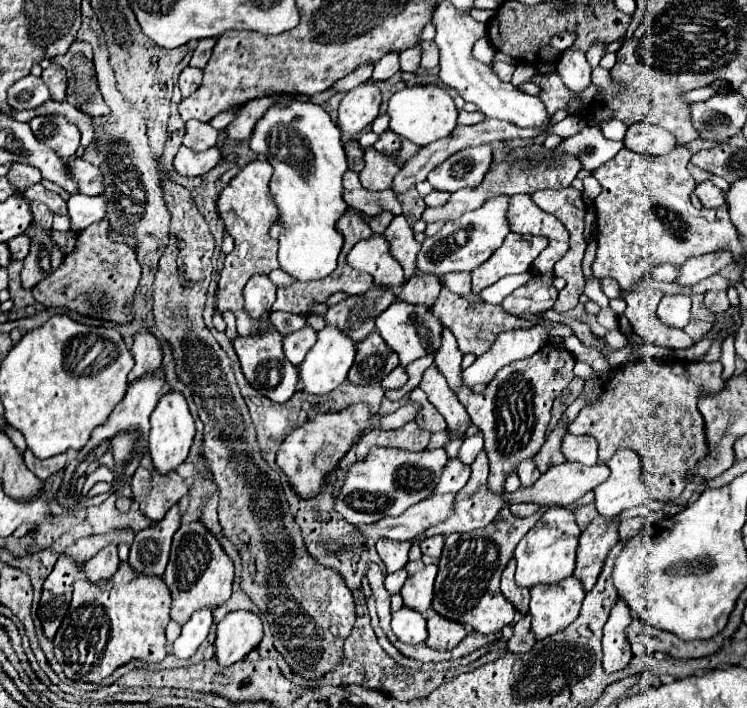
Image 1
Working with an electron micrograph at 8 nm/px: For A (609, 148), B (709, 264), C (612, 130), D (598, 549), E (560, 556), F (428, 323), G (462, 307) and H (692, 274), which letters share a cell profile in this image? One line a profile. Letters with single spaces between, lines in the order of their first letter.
A
B H
C
D
E
F
G

